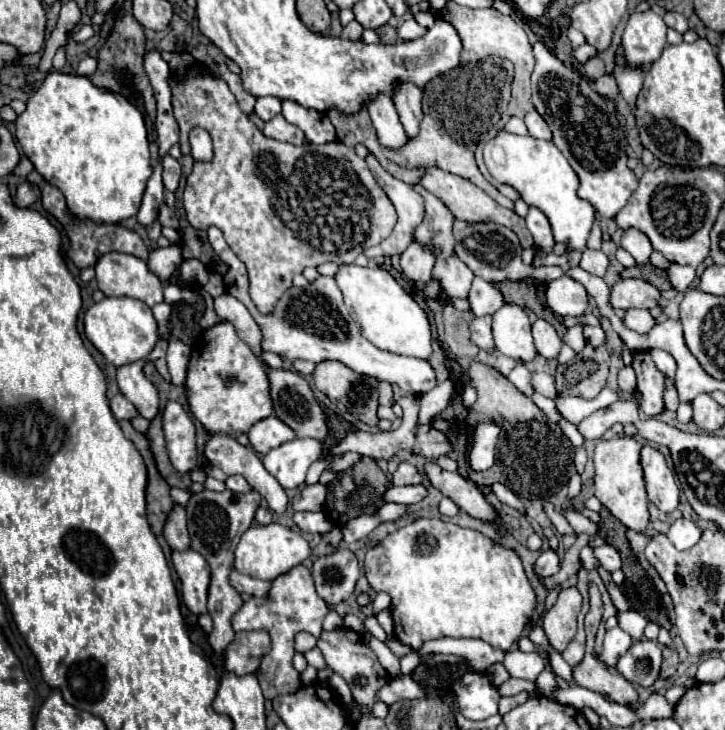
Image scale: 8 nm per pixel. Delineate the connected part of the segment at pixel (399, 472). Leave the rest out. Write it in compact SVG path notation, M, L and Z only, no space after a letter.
M402 461L396 469L396 473L392 475L392 485L416 485L422 483L422 475L418 473L418 469L414 465L410 465L408 461Z

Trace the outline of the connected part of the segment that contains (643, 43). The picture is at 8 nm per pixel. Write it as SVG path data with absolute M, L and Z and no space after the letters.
M634 11L622 35L626 59L640 67L648 67L650 63L654 63L666 47L666 29L668 27L658 13Z

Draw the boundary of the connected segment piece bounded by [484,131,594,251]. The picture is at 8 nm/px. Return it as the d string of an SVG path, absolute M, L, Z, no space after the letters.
M500 131L486 143L484 163L496 181L514 187L528 205L538 207L548 217L554 243L564 243L566 249L576 251L586 249L586 239L594 223L594 207L576 195L580 181L566 157L556 149L552 141Z

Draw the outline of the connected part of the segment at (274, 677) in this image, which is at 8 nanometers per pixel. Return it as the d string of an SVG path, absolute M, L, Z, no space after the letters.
M296 565L288 573L276 577L272 581L272 591L270 591L270 599L268 601L264 601L264 599L254 601L254 597L250 597L232 615L232 629L234 631L266 629L272 635L272 651L262 659L262 663L260 663L260 667L256 671L256 677L258 677L258 681L262 685L262 691L264 691L266 699L274 699L278 695L296 693L298 691L300 675L292 667L294 635L298 631L308 631L312 635L320 635L322 619L324 619L324 615L328 611L330 611L328 605L318 597L316 589L314 589L314 581L312 581L310 569L306 569L304 565Z

